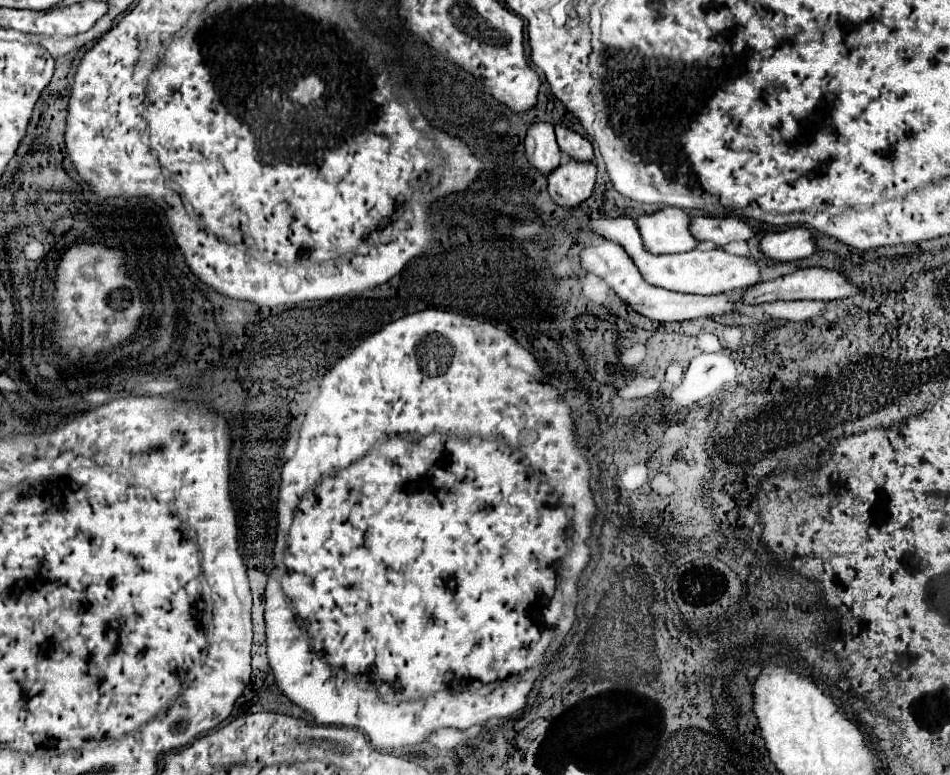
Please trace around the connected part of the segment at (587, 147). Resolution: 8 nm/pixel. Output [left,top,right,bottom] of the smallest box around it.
[555,125,593,163]

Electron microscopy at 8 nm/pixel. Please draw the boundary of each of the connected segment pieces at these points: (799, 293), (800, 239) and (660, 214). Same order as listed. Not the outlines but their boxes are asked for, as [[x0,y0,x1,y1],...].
[[741,267,857,305],[759,227,815,262],[637,207,699,255]]

